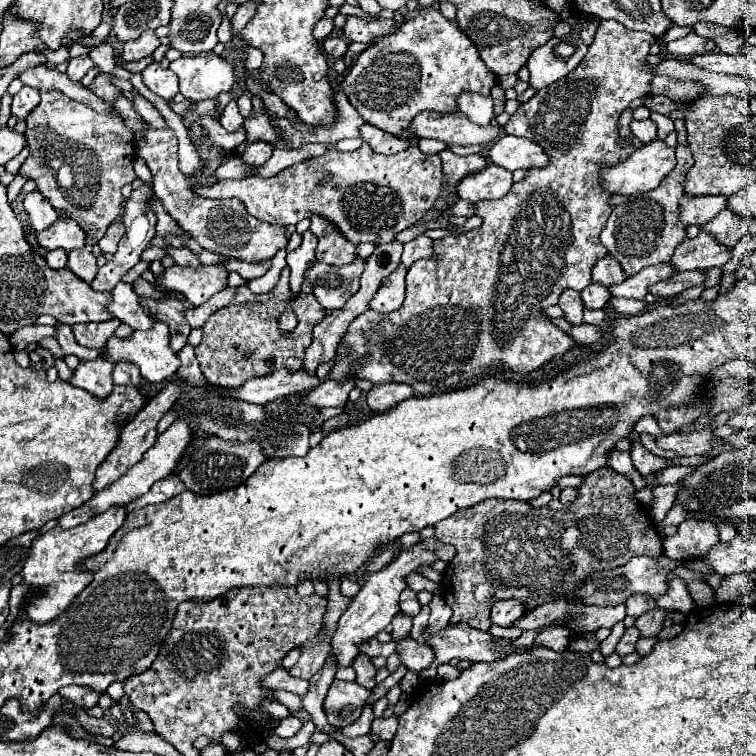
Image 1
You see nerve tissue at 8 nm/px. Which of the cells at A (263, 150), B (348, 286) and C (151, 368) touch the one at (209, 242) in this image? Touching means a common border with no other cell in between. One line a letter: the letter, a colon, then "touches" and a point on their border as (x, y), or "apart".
A: apart
B: apart
C: apart

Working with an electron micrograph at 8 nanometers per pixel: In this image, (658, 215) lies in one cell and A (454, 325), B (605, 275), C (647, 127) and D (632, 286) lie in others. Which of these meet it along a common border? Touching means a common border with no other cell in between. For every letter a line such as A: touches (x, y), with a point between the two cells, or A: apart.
A: touches (602, 230)
B: touches (619, 263)
C: apart
D: touches (647, 267)

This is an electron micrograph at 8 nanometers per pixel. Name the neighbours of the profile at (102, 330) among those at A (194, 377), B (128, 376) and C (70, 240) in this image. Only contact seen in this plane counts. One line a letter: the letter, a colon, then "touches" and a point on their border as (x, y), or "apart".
A: apart
B: apart
C: apart

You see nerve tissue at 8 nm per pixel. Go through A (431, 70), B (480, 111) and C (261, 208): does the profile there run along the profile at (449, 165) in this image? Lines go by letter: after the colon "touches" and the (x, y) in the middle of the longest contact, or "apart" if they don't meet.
A: apart
B: apart
C: touches (442, 169)

